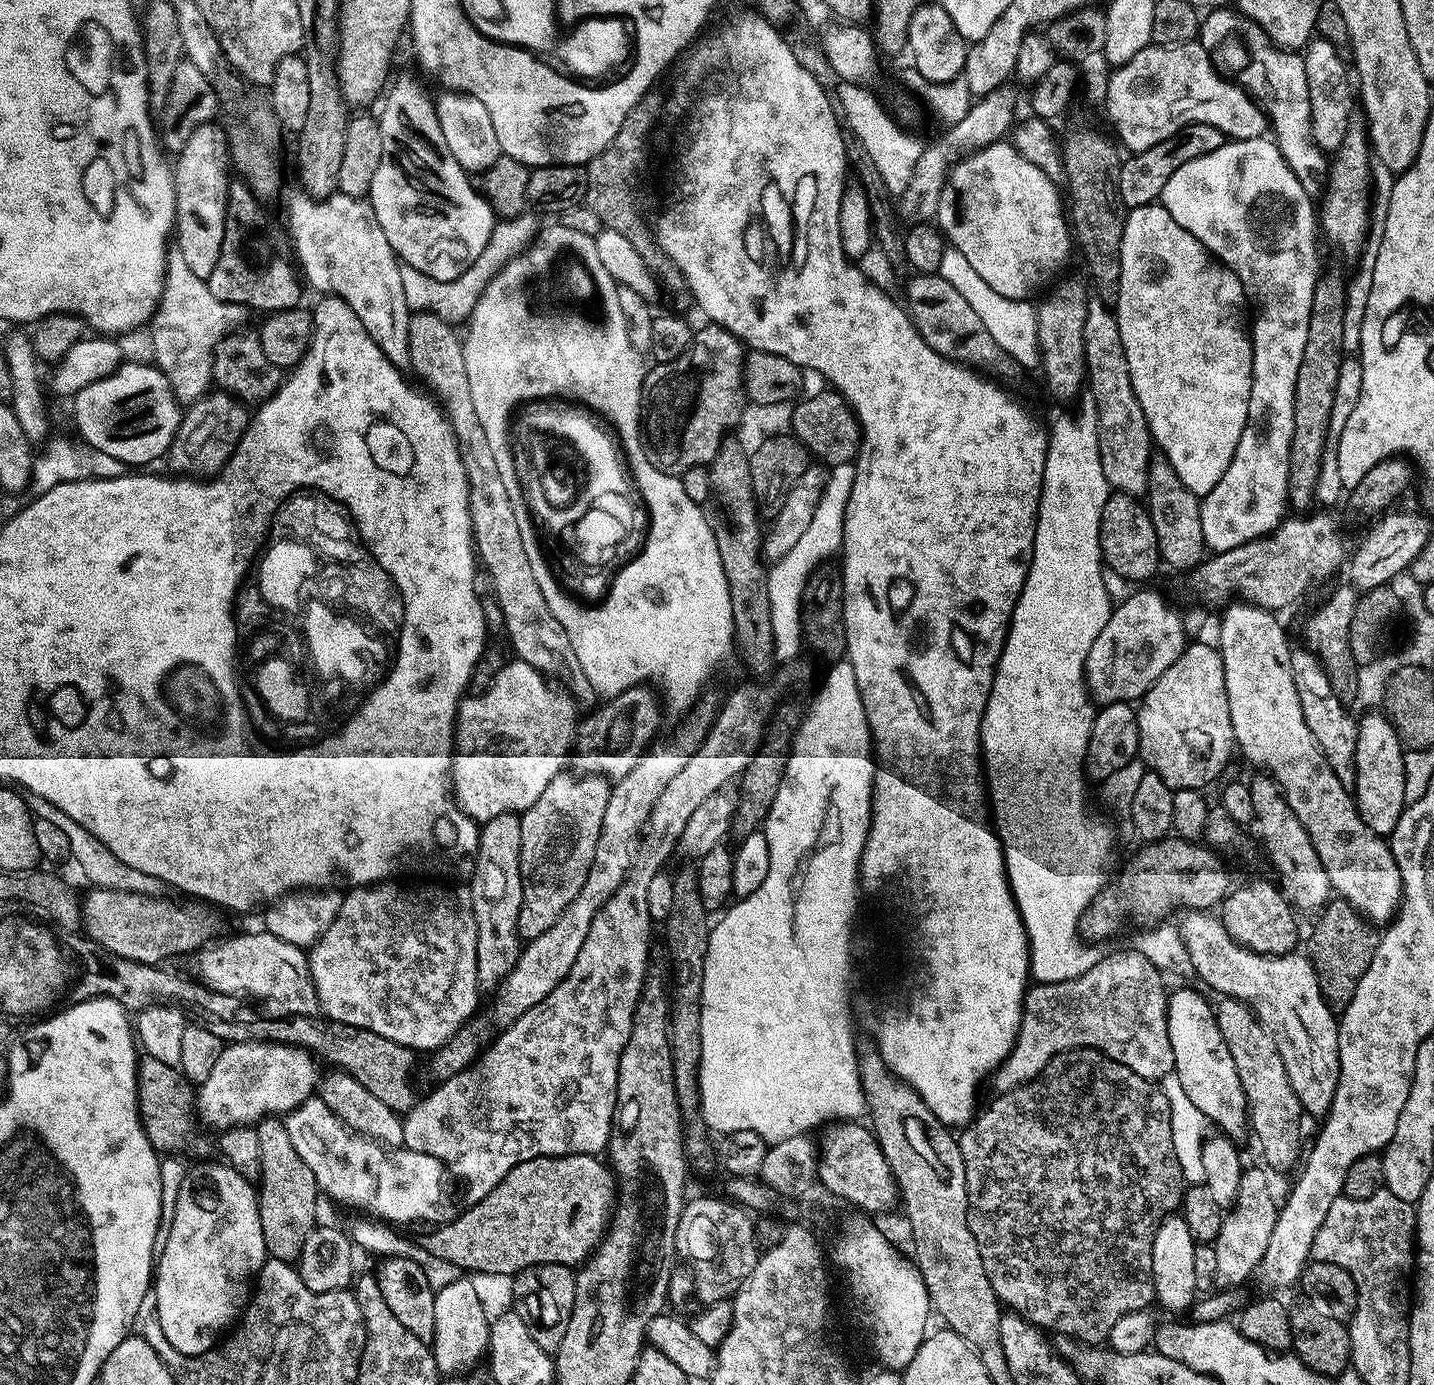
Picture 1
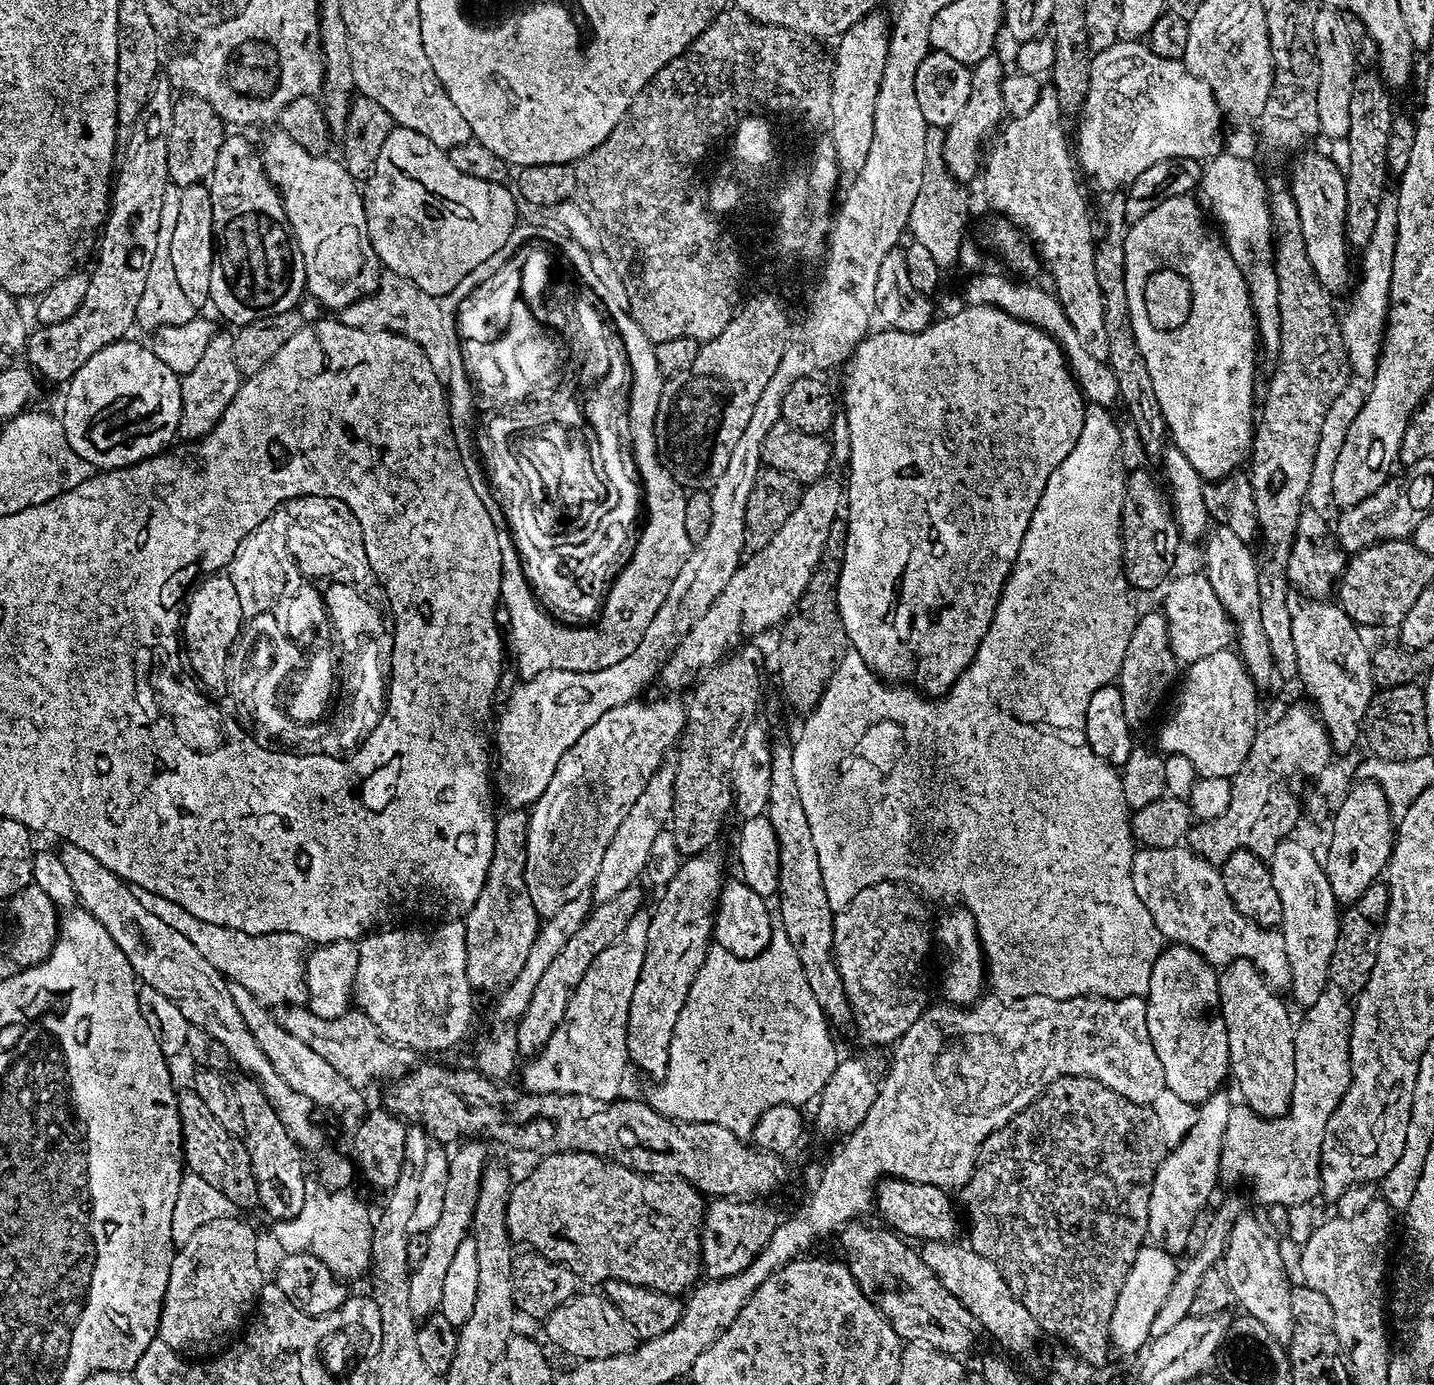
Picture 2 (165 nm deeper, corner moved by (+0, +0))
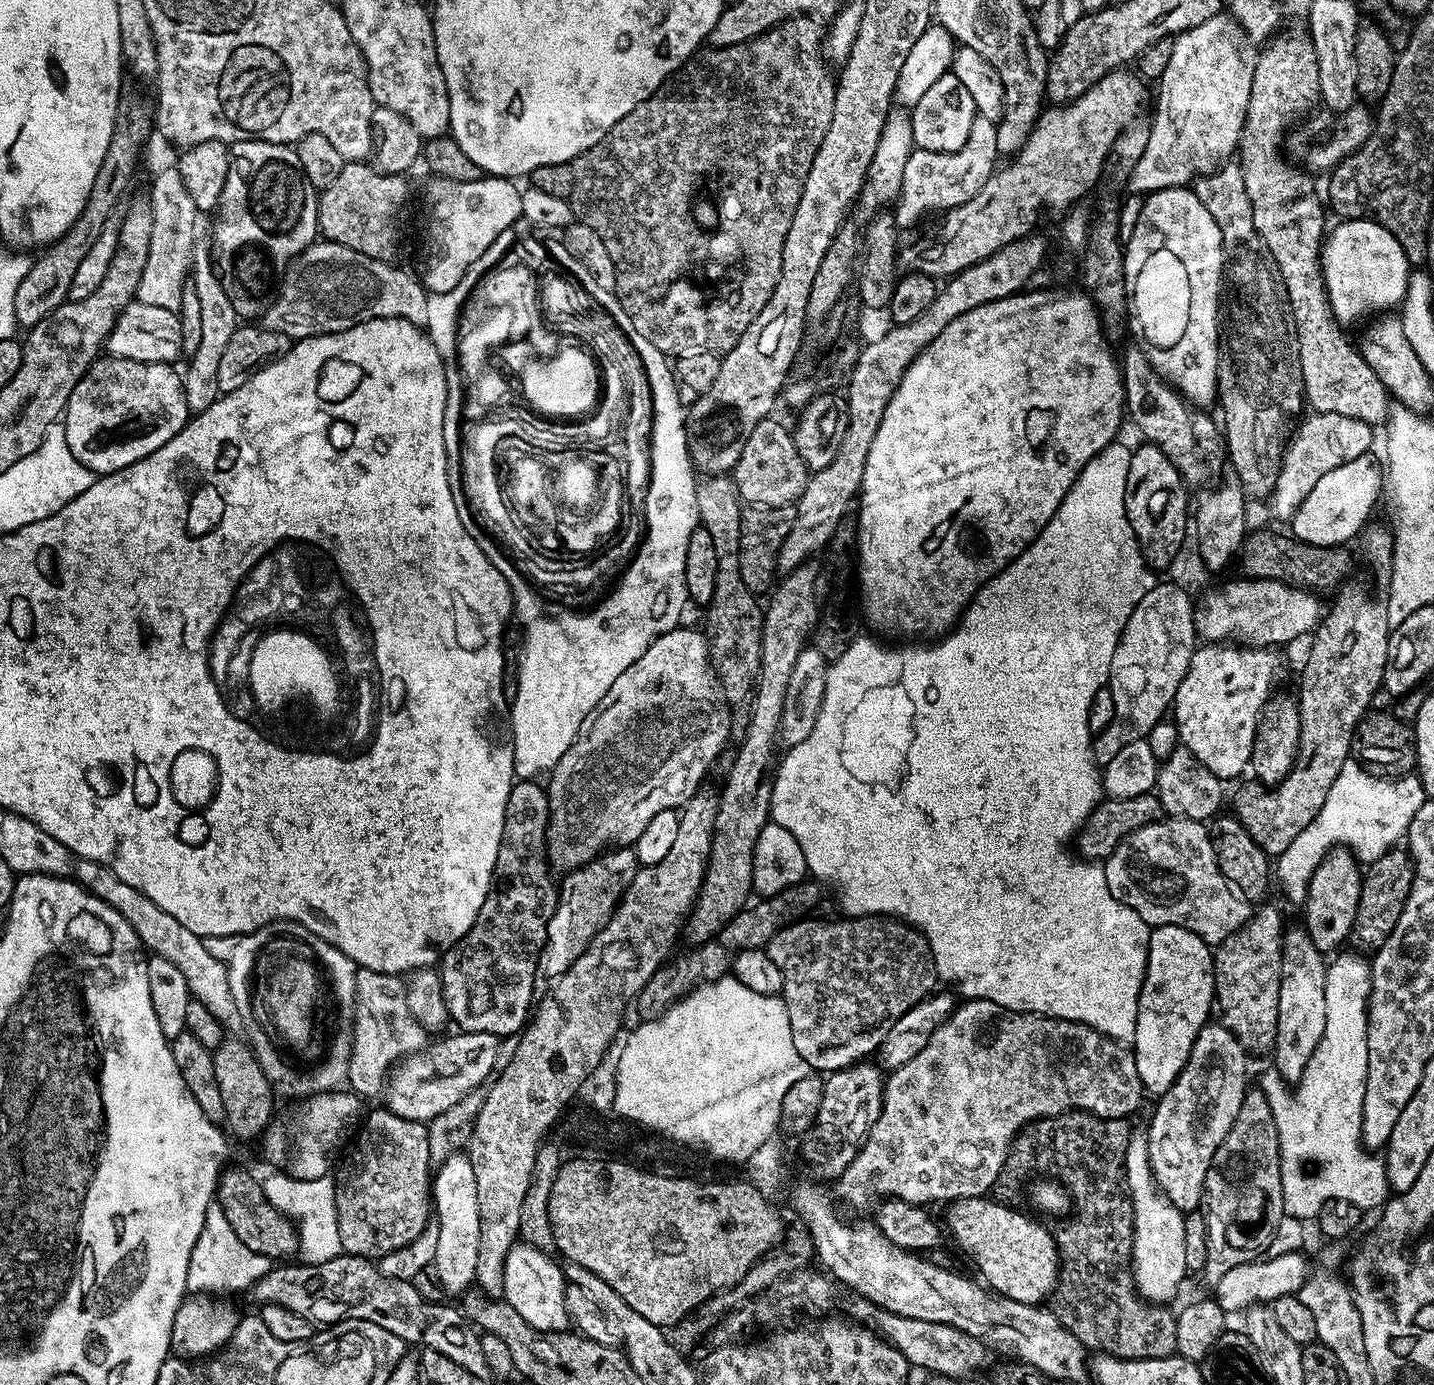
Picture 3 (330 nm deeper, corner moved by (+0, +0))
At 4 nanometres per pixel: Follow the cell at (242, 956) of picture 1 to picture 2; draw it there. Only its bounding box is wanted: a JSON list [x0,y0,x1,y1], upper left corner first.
[278,1006,414,1090]

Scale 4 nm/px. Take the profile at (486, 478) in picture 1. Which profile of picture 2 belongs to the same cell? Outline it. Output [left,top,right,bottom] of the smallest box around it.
[338,270,450,378]

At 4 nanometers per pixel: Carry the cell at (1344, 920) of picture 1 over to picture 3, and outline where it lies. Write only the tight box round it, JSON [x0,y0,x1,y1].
[1354,846,1415,950]

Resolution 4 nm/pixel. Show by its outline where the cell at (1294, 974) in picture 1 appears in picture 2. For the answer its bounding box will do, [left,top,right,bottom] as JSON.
[1132,846,1290,990]

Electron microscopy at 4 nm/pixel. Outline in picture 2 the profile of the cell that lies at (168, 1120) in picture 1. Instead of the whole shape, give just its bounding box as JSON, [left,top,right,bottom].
[176,1090,258,1209]

